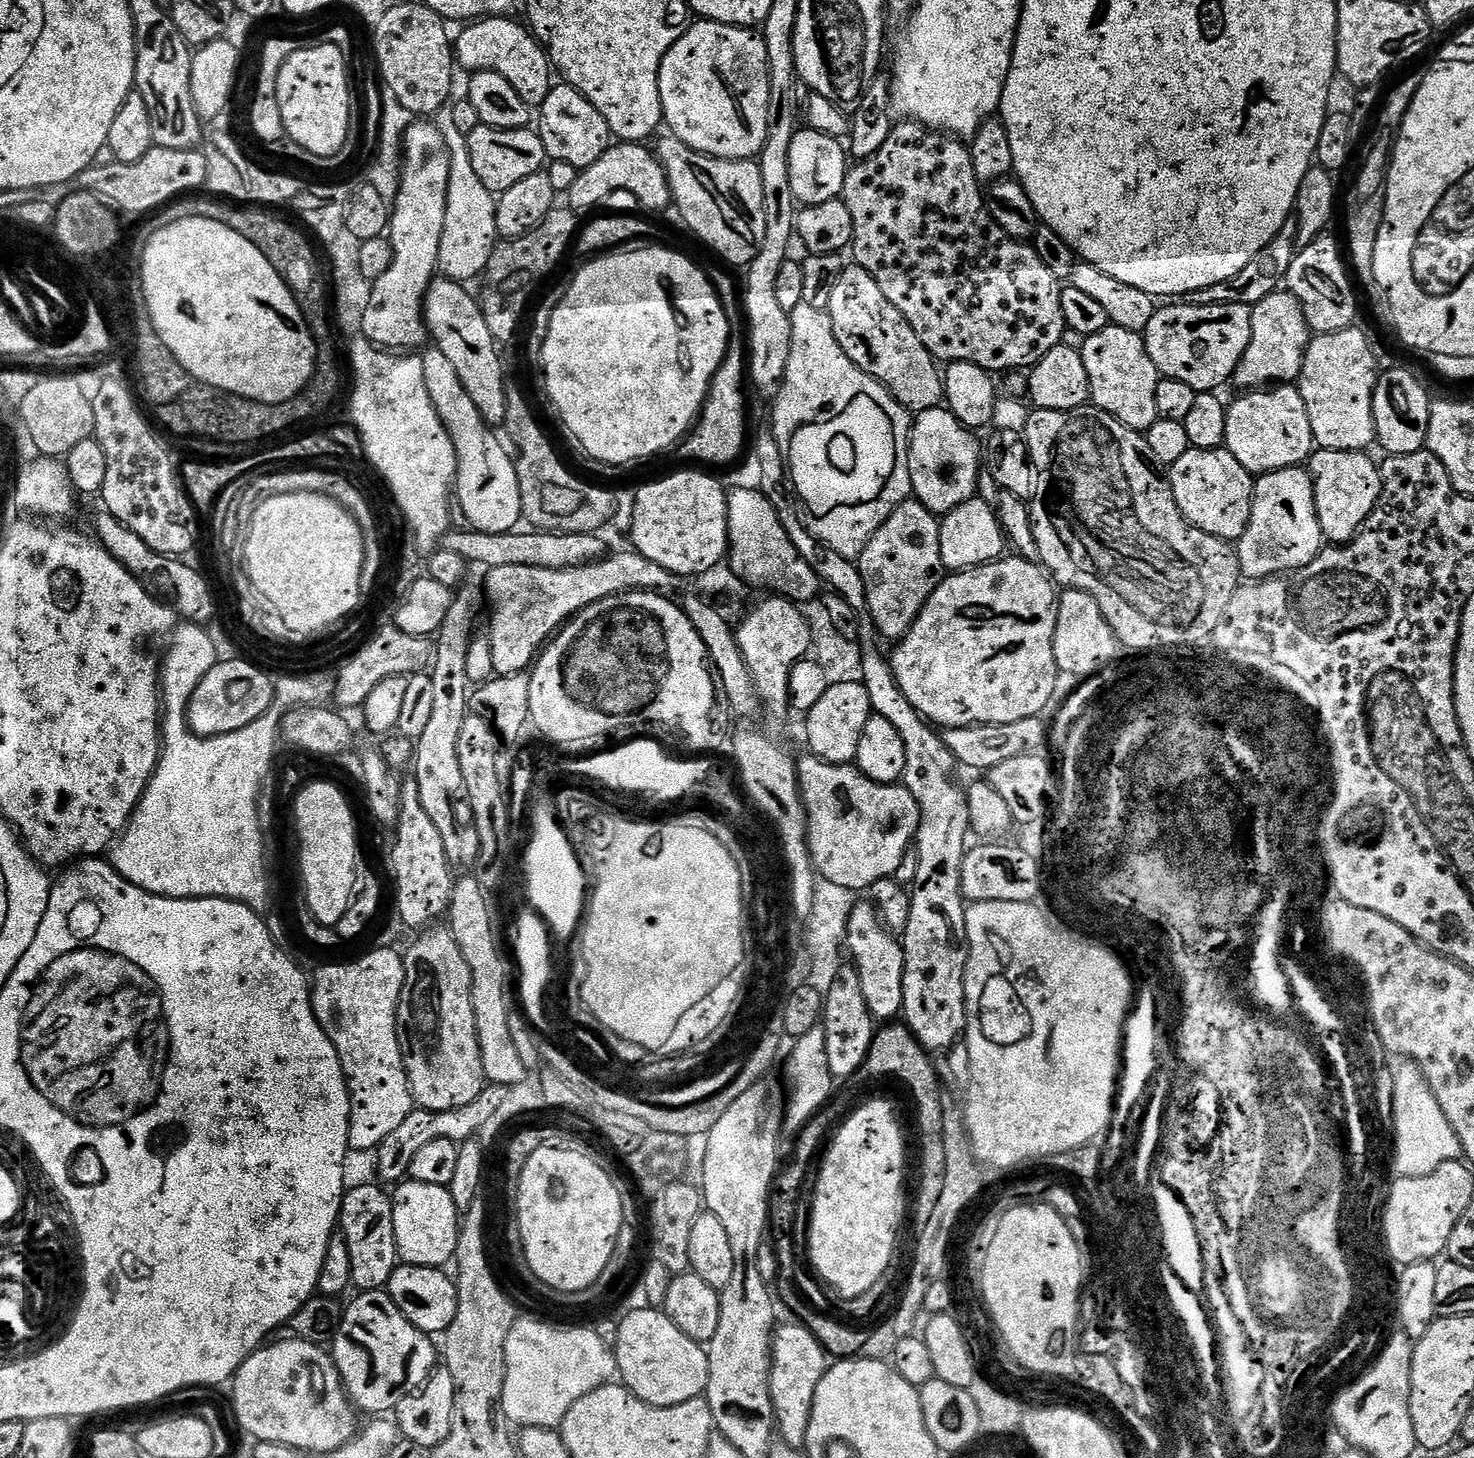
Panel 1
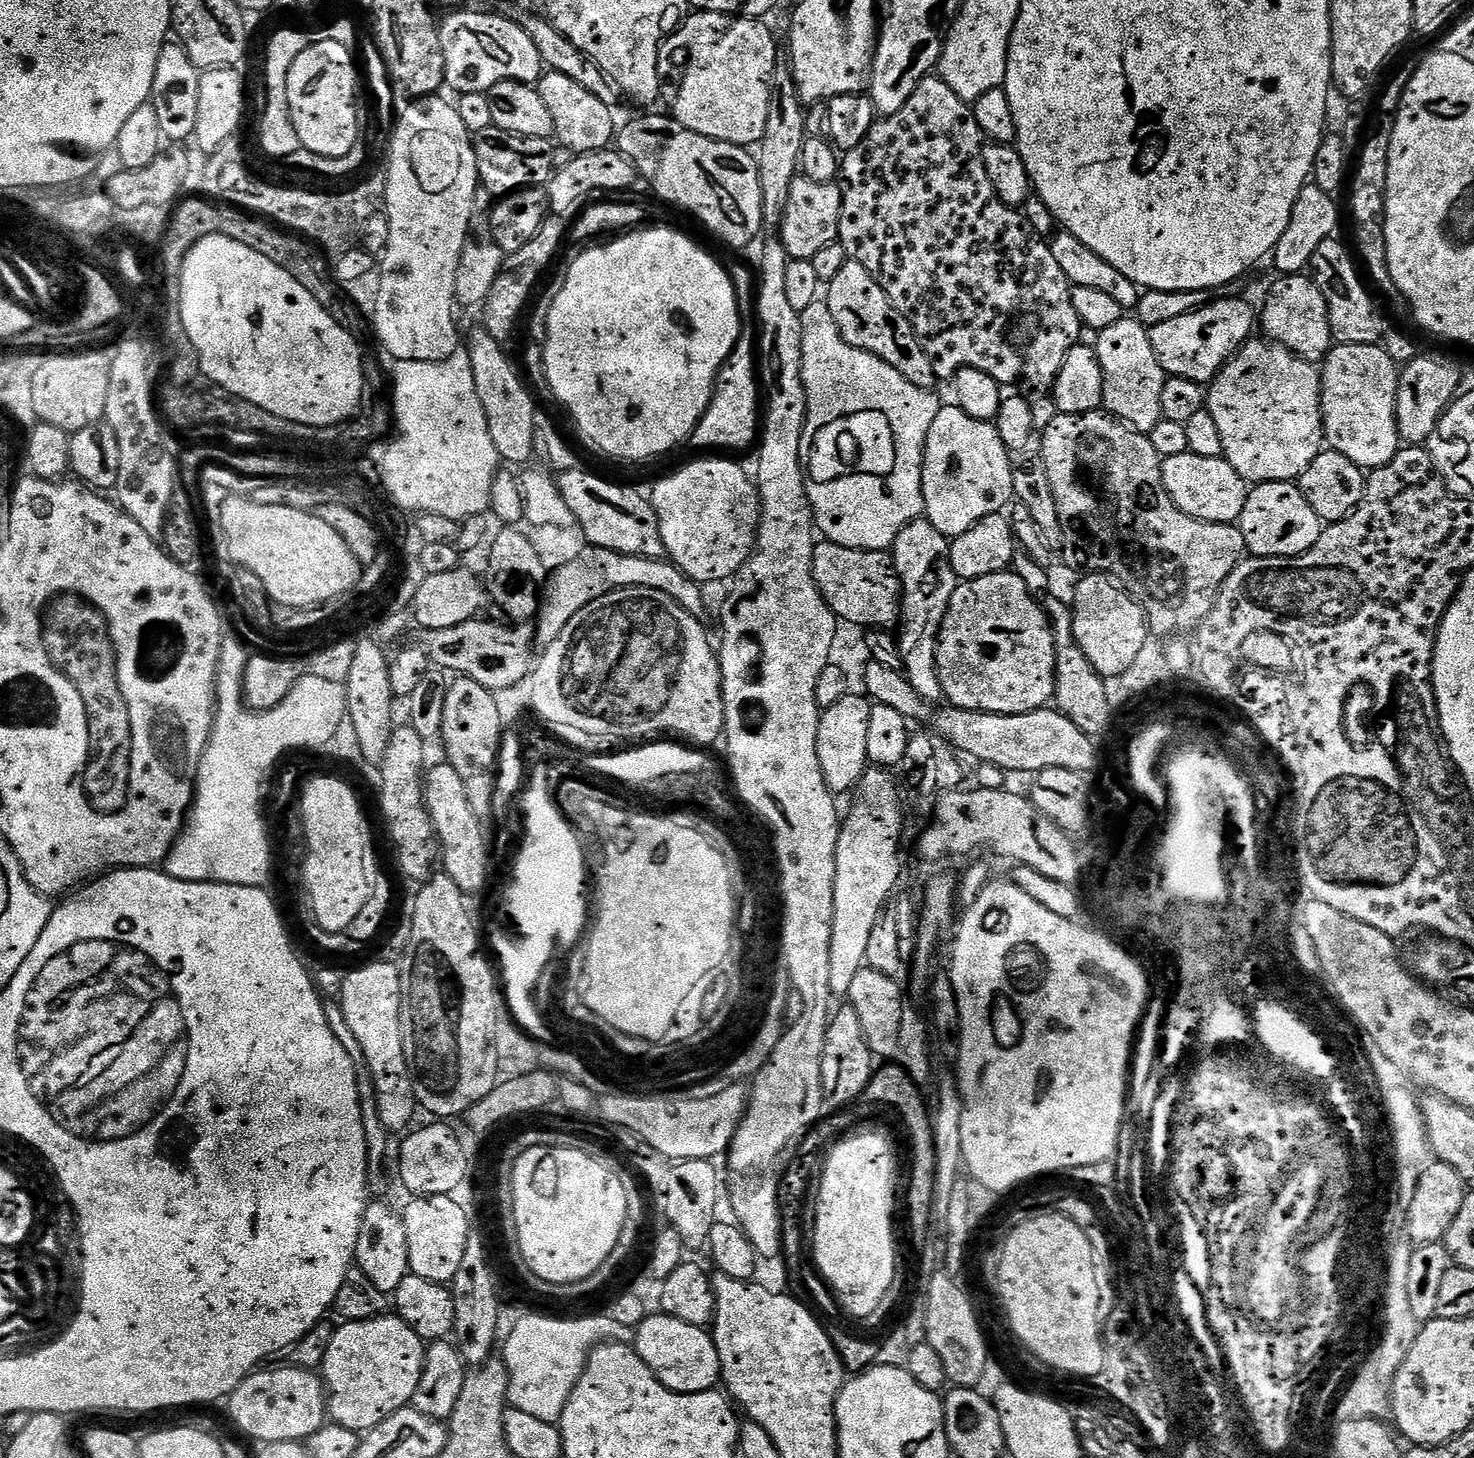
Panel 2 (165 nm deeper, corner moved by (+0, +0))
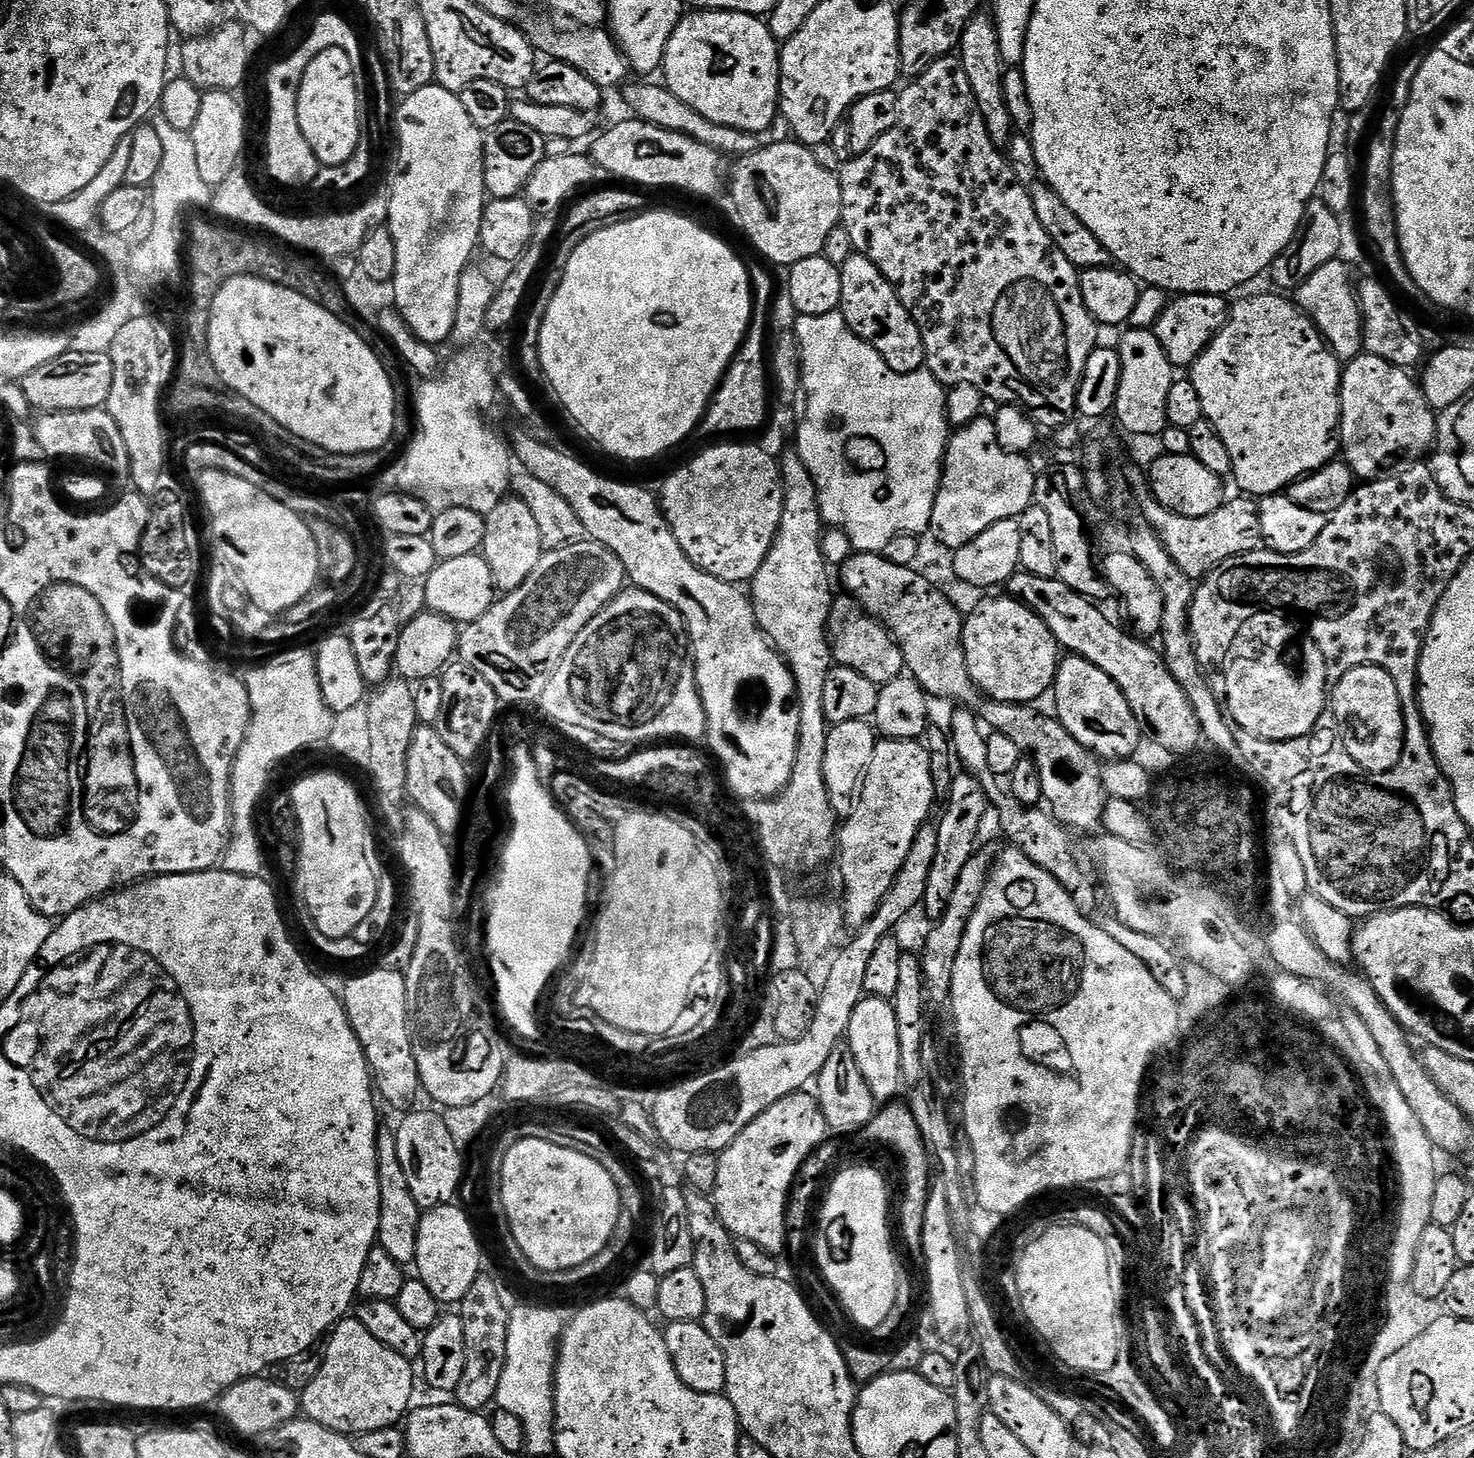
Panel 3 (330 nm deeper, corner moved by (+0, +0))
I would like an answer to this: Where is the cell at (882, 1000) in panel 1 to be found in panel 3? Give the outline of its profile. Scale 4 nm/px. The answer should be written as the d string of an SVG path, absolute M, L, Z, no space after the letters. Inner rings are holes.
M870 995L860 999L858 1006L854 1006L854 1014L850 1014L846 1047L854 1054L854 1062L858 1062L858 1070L862 1070L862 1078L866 1078L872 1097L877 1102L895 1101L906 1081L900 1069L902 1049L898 1046L898 1018L894 1018L891 1000Z

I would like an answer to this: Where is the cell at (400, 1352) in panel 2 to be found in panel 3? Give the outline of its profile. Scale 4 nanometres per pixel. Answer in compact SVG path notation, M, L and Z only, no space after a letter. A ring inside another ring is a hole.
M355 1318L341 1320L327 1337L327 1344L328 1349L323 1349L320 1369L314 1382L310 1382L310 1386L306 1386L302 1393L303 1415L330 1430L345 1434L359 1434L399 1425L409 1411L411 1386L417 1377L417 1373L412 1371L413 1361L390 1350L390 1346L382 1346L382 1342L378 1342L378 1338L374 1338L374 1334L370 1334L370 1330L366 1330L366 1326L362 1326L362 1322Z

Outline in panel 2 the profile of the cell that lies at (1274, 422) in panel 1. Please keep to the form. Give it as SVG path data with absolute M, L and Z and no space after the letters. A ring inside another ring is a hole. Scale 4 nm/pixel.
M1257 338L1248 339L1248 341L1237 350L1236 355L1225 364L1223 370L1207 385L1206 411L1214 418L1214 423L1218 425L1218 435L1222 437L1224 459L1230 462L1230 466L1234 466L1234 470L1238 470L1238 474L1242 474L1242 478L1247 480L1249 485L1269 484L1270 482L1282 482L1283 480L1296 482L1299 481L1300 475L1310 466L1310 462L1314 462L1314 458L1318 458L1318 454L1325 451L1326 448L1322 398L1320 397L1322 372L1317 365L1311 364L1311 362L1302 359L1300 356L1295 356L1289 348L1275 344L1273 340L1267 338L1256 339Z

